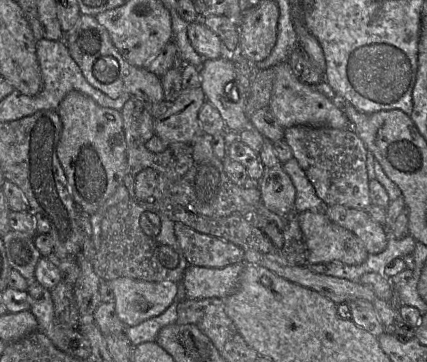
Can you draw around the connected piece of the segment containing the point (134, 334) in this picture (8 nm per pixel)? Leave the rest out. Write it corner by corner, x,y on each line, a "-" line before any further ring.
174,301
164,312
142,321
134,326
126,326
124,334
133,346
143,342
155,341
159,331
177,319
177,303

